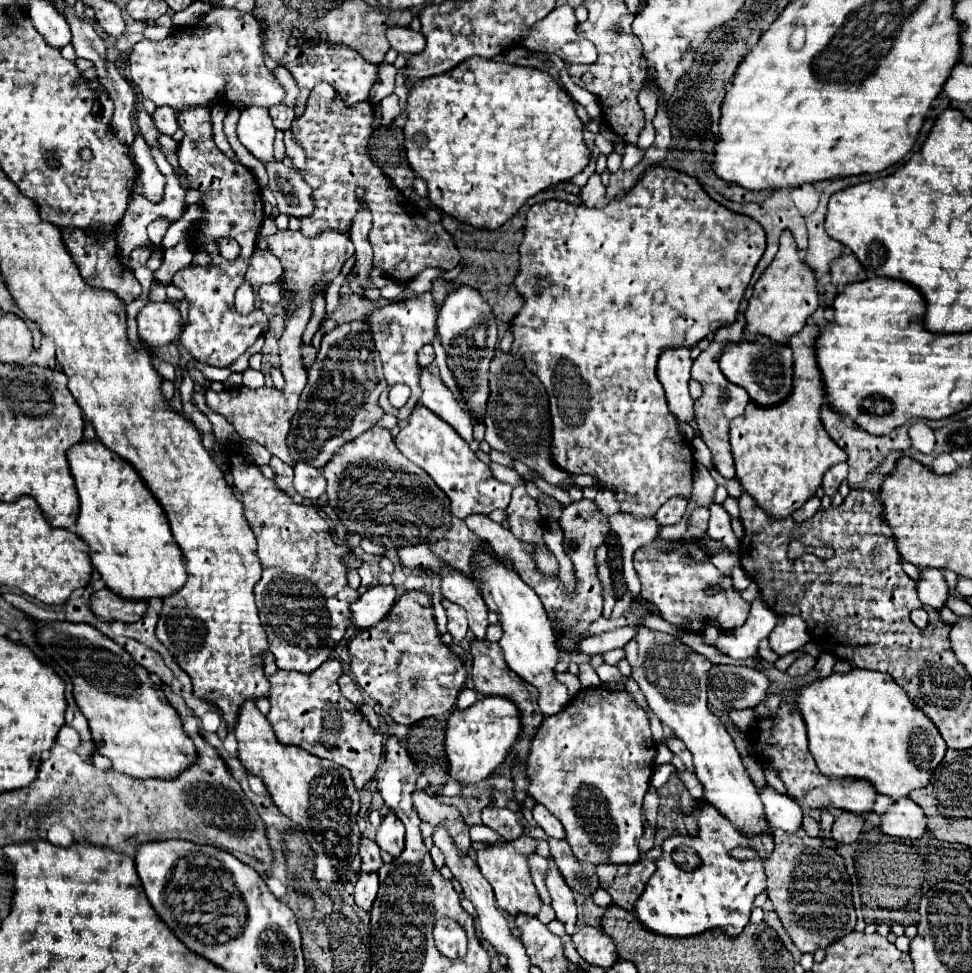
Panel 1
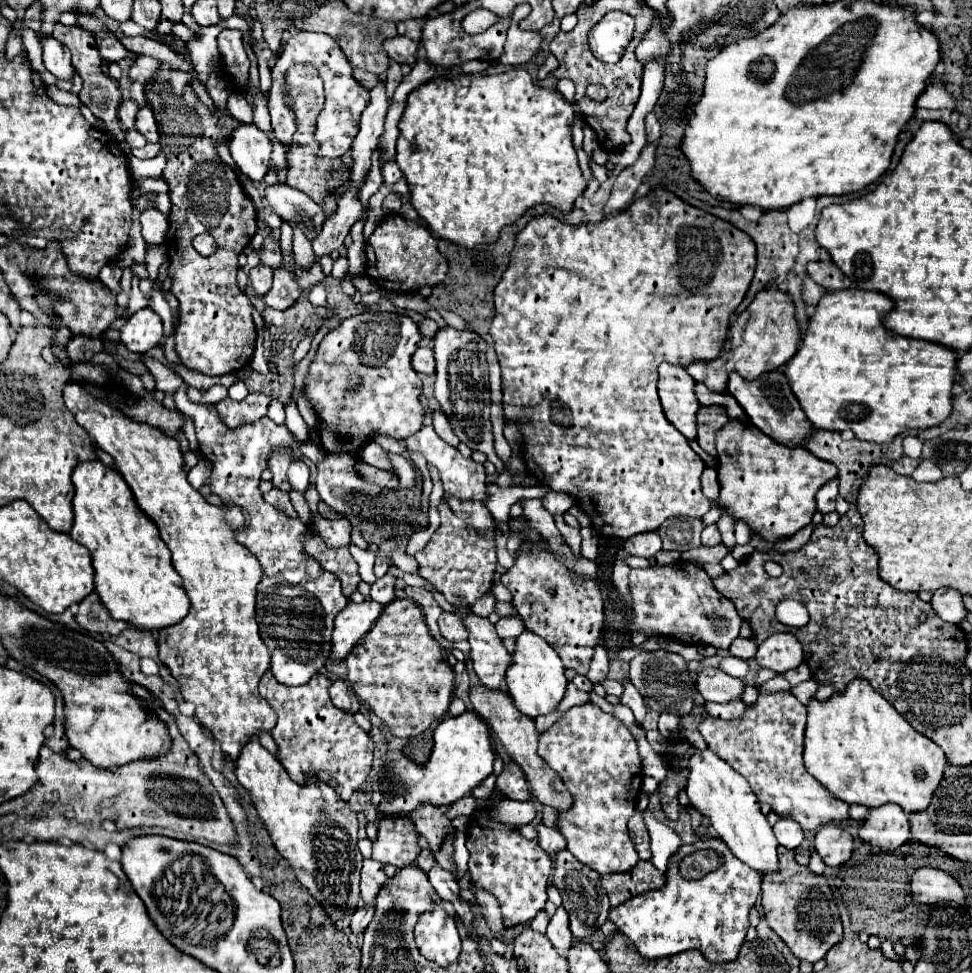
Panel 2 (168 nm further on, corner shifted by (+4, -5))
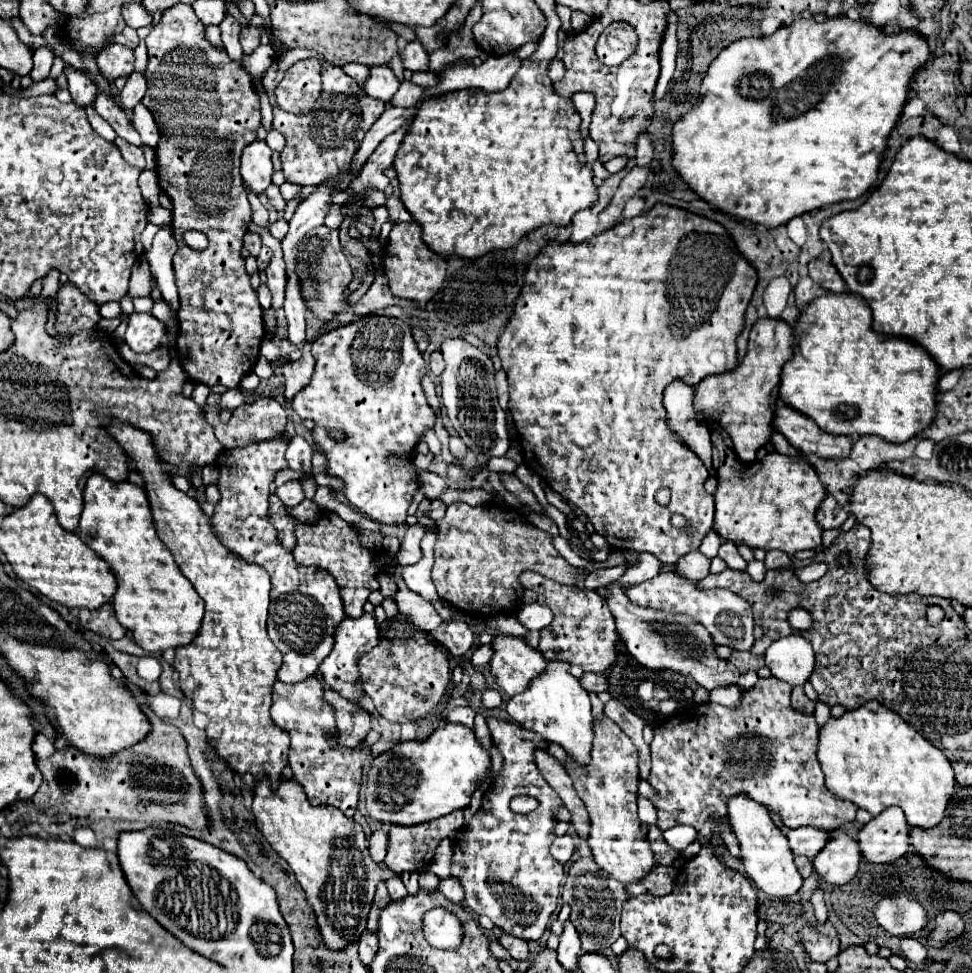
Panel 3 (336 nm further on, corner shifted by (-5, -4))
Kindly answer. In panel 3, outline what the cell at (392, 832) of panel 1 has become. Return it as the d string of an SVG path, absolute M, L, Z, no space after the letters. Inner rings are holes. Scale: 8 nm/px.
M454 811L448 813L446 817L440 817L438 821L428 821L422 825L392 825L388 831L388 855L384 859L384 863L394 871L394 873L402 873L402 871L418 871L424 865L428 865L434 857L436 847L440 845L442 839L446 839L450 835L452 829L462 827L462 811Z

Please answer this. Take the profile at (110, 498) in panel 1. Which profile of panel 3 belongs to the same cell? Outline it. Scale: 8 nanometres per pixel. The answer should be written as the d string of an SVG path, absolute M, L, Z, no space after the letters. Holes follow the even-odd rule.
M92 473L84 487L84 511L78 535L110 565L118 589L114 593L116 619L148 653L190 643L200 629L204 601L178 569L172 553L158 539L152 511L142 487L128 481L110 481Z

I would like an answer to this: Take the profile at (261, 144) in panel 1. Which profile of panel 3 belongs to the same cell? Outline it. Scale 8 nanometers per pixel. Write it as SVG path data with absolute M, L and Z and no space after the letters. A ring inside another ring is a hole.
M252 141L242 151L242 167L240 175L244 183L256 191L258 195L272 183L272 149L266 145L266 141Z

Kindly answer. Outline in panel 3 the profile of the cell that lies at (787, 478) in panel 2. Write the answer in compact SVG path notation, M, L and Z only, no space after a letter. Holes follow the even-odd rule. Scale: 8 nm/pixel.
M730 451L720 465L722 469L730 469L716 471L718 491L714 495L714 529L722 539L746 543L752 549L780 549L788 555L814 549L822 543L822 529L816 521L816 511L826 499L826 487L822 485L818 471L806 461L804 455L790 457L772 451L764 459L744 465L736 461Z

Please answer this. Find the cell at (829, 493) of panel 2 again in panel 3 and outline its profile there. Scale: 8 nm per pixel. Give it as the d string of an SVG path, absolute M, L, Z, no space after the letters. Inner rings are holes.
M826 497L824 503L820 505L818 511L818 523L822 529L832 529L832 527L840 527L846 521L848 513L838 505L838 501L834 501L834 497Z

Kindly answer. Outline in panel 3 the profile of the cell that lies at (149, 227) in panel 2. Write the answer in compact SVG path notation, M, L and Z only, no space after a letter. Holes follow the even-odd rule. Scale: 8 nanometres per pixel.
M162 225L154 237L154 243L150 251L146 253L146 259L150 263L152 277L162 293L162 299L170 303L174 311L178 311L178 291L174 283L174 269L172 269L172 255L176 253L176 241L172 235L170 225Z

